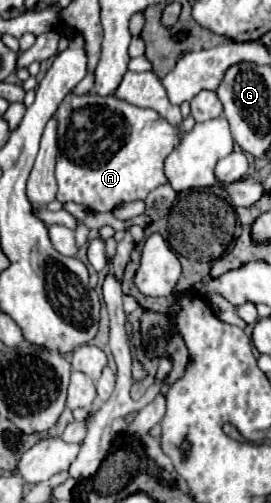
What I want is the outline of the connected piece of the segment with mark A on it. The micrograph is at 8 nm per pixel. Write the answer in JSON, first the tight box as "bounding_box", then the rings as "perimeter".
{"bounding_box":[56,94,180,212],"perimeter":[[[68,94],[58,108],[58,160],[56,160],[56,182],[58,182],[58,200],[76,202],[86,206],[92,212],[112,212],[124,202],[144,200],[160,184],[166,184],[162,172],[164,158],[178,146],[180,128],[172,126],[160,114],[132,106],[116,96],[98,96],[98,94]]]}

